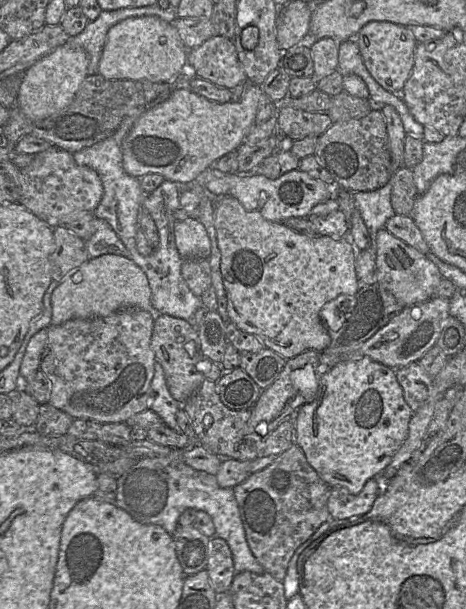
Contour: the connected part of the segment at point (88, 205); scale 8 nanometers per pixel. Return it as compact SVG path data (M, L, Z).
M56 147L35 154L32 162L20 169L20 184L18 203L52 228L65 226L81 213L93 213L104 193L95 170L78 165L73 154Z

